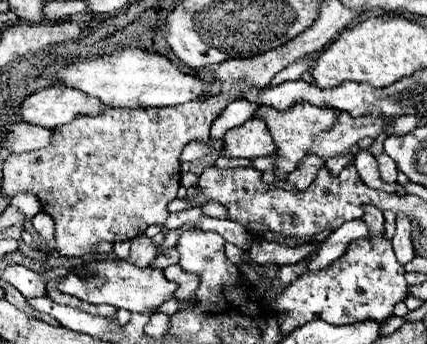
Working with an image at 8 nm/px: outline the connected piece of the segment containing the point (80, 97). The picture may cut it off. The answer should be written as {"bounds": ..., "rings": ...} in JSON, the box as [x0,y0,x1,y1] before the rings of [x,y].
{"bounds":[21,85,105,129],"rings":[[[53,85],[27,95],[21,103],[21,121],[55,129],[73,121],[75,115],[97,115],[105,109],[97,99],[69,89],[65,85]]]}

